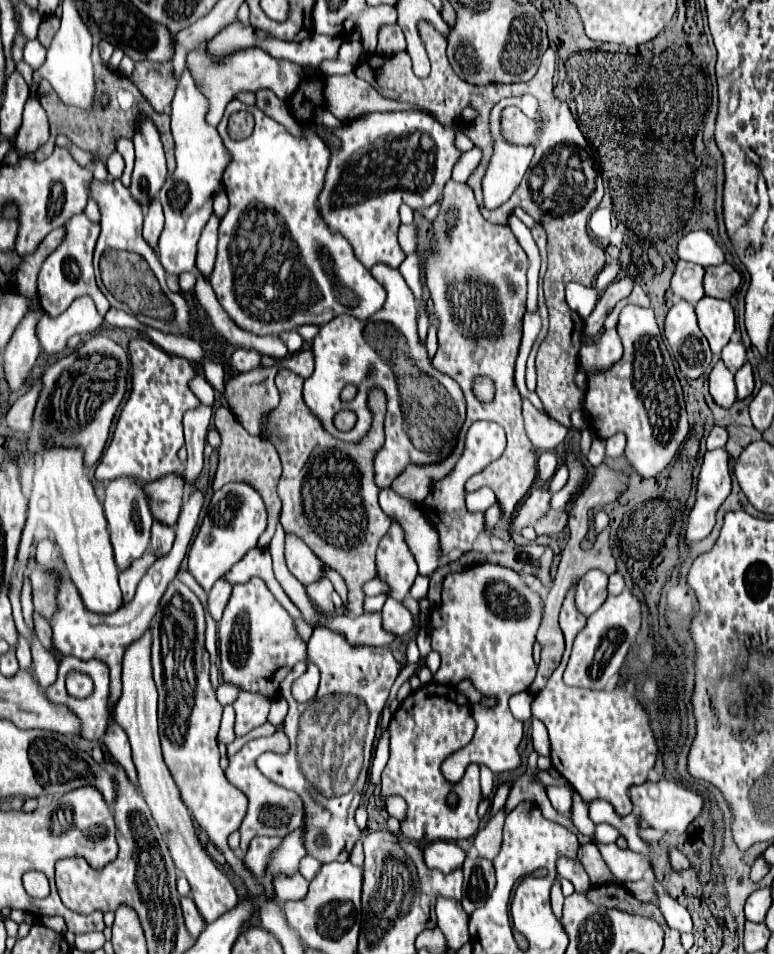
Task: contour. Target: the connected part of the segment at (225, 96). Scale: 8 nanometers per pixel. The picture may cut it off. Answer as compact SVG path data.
M204 48L192 50L188 54L188 68L192 70L196 82L202 86L202 92L210 100L210 112L208 112L208 122L212 126L218 126L222 120L224 108L228 106L230 100L236 98L238 92L248 90L248 92L258 92L260 88L270 88L280 100L288 100L292 92L296 90L300 78L302 78L302 68L298 64L286 62L286 60L276 60L270 54L262 52L260 48L250 48L250 50L240 50L220 62L214 62Z

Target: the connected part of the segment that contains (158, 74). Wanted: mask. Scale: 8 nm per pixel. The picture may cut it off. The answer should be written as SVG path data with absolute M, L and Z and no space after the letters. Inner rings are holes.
M152 60L136 62L136 70L132 72L130 80L144 92L144 98L152 104L156 112L164 112L176 90L176 74L172 64L152 64Z

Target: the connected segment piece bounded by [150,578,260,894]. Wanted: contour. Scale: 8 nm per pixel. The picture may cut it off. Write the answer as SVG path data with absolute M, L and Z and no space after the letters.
M178 578L168 586L160 600L156 618L152 620L152 668L158 688L158 716L160 716L160 740L164 762L176 780L186 808L194 820L208 834L214 846L224 854L232 870L246 882L250 894L260 892L260 882L244 868L242 858L228 848L226 840L236 832L246 816L246 796L232 786L224 770L220 768L220 754L216 746L216 734L220 726L222 706L214 696L208 674L208 652L204 648L204 608L198 596L184 586Z

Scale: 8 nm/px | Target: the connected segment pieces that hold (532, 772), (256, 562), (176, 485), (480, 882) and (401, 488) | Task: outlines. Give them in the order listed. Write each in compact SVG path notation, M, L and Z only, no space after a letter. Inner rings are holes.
M532 752L532 754L528 756L526 772L524 772L524 774L514 782L514 786L512 786L512 792L510 792L508 800L506 800L506 812L514 810L514 808L516 808L520 802L524 802L524 800L532 800L532 802L536 802L536 806L542 810L542 814L544 814L546 818L550 818L550 820L554 820L554 822L574 832L581 846L591 842L590 838L580 834L580 832L576 830L576 827L572 824L568 816L560 816L560 814L552 808L552 804L550 804L550 800L548 800L548 794L546 794L546 786L544 786L544 784L540 782L540 778L536 776L538 770L540 770L540 768L536 766L536 752Z
M266 548L250 550L248 556L244 556L244 560L238 562L236 568L232 568L224 578L228 578L232 584L238 584L238 582L248 582L254 576L260 576L266 582L266 586L272 590L272 594L278 598L278 602L284 608L288 606L290 598L284 594L284 590L280 588L274 572L272 572L272 558Z
M182 474L168 476L164 480L148 484L146 494L150 494L152 516L168 526L174 526L182 510L184 492L186 492L186 480Z
M466 858L464 862L464 896L462 906L468 914L472 914L478 906L482 906L490 892L494 890L494 868L486 858Z
M446 462L416 468L410 464L392 482L392 488L404 498L420 504L420 500L424 500L424 496L428 496L428 492L432 490L432 484L436 484L436 480L444 480L444 476L446 476Z

